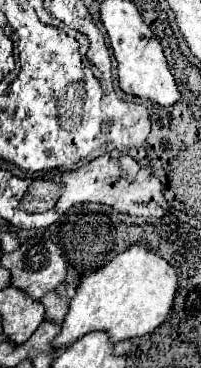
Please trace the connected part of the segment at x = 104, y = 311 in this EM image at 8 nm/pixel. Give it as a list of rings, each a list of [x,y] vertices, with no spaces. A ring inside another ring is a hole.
[[[133,244],[129,250],[117,254],[109,264],[91,276],[83,278],[75,298],[71,298],[69,312],[63,320],[63,330],[55,338],[55,348],[73,344],[79,336],[93,330],[107,330],[113,342],[139,338],[161,326],[171,308],[177,292],[175,266],[147,246]]]

